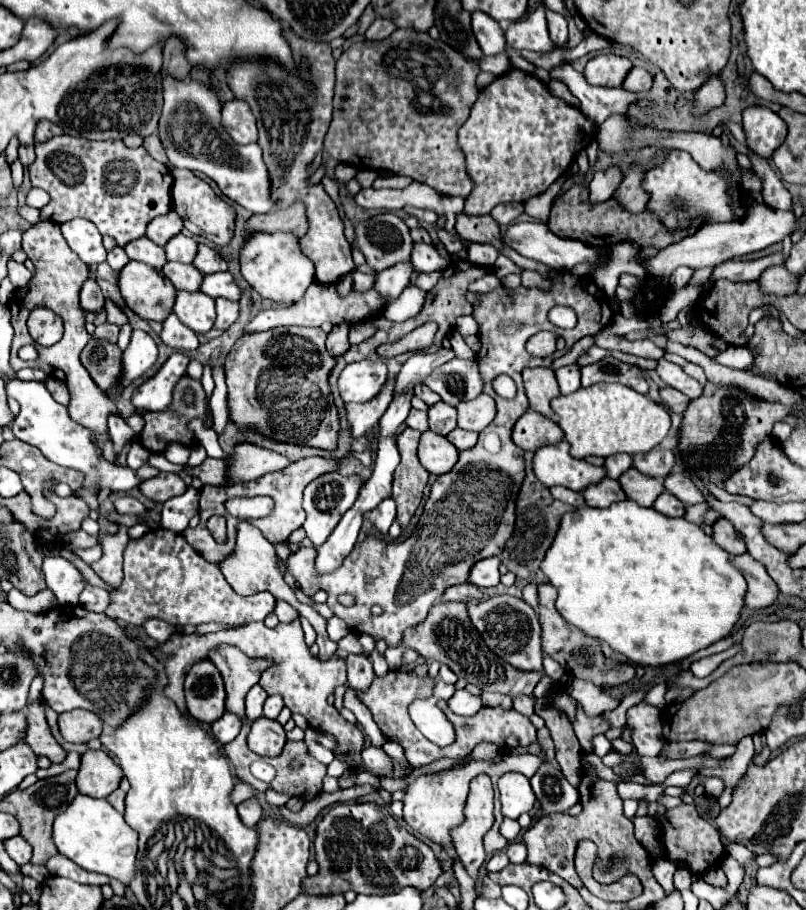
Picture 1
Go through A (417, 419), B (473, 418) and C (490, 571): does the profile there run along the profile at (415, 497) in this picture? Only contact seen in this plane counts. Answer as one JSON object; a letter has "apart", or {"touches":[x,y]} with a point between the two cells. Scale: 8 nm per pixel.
{"A":{"touches":[415,429]},"B":"apart","C":"apart"}

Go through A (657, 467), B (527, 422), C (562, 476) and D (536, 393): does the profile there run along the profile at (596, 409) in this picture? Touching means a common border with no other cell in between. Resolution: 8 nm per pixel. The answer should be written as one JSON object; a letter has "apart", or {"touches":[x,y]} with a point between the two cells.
{"A":{"touches":[649,450]},"B":{"touches":[560,427]},"C":{"touches":[569,450]},"D":{"touches":[551,406]}}

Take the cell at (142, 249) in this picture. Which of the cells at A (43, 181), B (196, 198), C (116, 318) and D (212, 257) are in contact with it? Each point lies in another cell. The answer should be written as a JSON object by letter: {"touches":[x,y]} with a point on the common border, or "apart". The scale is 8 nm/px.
{"A":{"touches":[133,238]},"B":"apart","C":"apart","D":"apart"}

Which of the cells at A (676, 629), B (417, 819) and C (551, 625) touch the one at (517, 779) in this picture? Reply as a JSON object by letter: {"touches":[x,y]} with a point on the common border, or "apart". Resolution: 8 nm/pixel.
{"A":"apart","B":{"touches":[511,770]},"C":"apart"}

